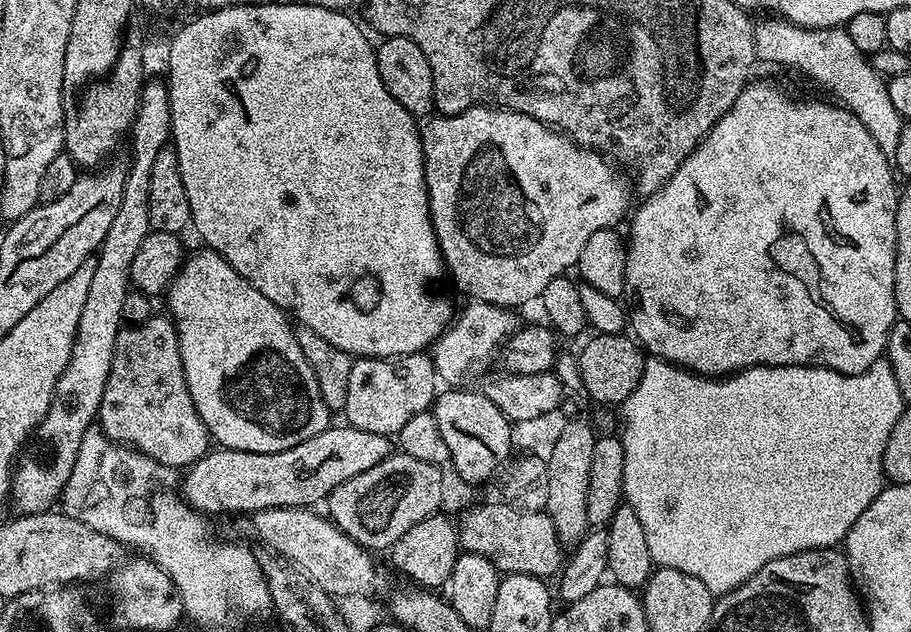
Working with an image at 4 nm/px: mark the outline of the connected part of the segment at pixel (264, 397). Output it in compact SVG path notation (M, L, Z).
M203 251L193 256L191 253L172 277L166 293L166 312L176 330L185 389L209 437L215 443L217 440L220 448L262 454L290 450L290 446L314 438L314 434L329 427L328 408L324 405L325 397L320 390L316 369L306 359L293 321L284 309L270 302L270 298L262 295L249 280L243 280L219 254Z

